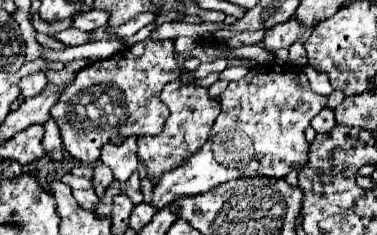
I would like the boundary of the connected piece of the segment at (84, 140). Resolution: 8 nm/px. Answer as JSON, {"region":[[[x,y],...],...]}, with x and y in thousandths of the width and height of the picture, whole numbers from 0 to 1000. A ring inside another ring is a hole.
{"region":[[[401,162],[363,179],[358,196],[326,204],[321,221],[300,230],[284,255],[247,264],[231,289],[215,289],[199,306],[199,332],[167,374],[151,443],[135,460],[135,502],[151,519],[162,553],[162,596],[167,621],[178,621],[178,647],[210,681],[210,689],[252,689],[268,664],[268,630],[284,604],[316,613],[326,587],[358,570],[358,579],[406,579],[422,570],[432,545],[432,519],[443,511],[443,451],[422,426],[422,383],[432,383],[438,357],[475,340],[480,298],[469,281],[469,238],[464,238],[464,187],[454,170],[416,170],[406,179]],[[199,443],[199,528],[188,519],[188,451]]]}

